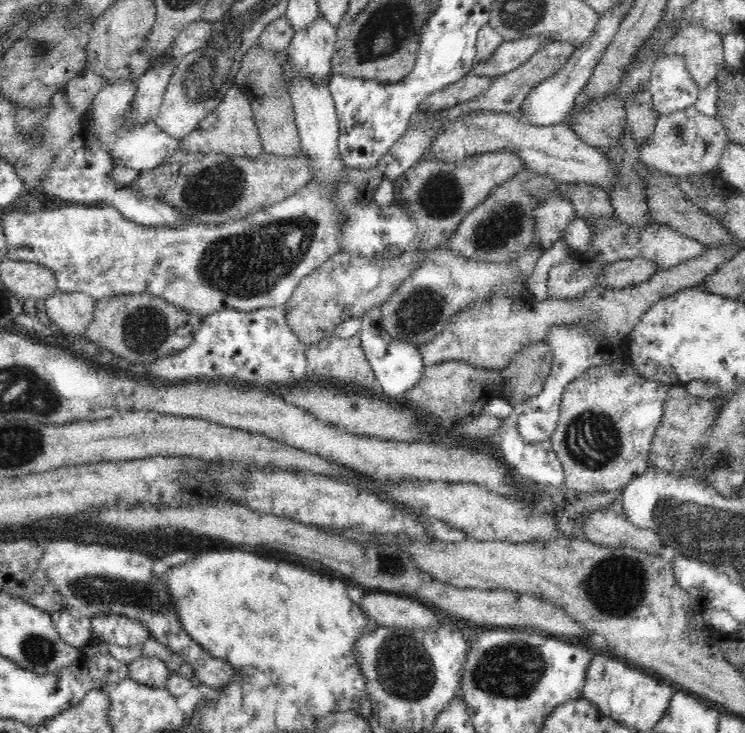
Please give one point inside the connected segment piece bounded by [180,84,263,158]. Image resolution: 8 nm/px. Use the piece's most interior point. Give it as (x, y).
(230, 129)

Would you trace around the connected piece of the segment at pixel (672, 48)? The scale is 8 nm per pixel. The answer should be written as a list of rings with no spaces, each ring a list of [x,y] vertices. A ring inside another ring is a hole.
[[[696,25],[681,26],[664,45],[663,56],[681,56],[699,90],[716,79],[725,65],[722,35]]]

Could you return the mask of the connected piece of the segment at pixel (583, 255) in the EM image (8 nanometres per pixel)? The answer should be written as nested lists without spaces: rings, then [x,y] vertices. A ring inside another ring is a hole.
[[[617,217],[598,218],[586,222],[592,238],[590,248],[586,252],[571,252],[570,258],[564,263],[556,264],[548,274],[548,297],[550,299],[574,299],[583,295],[587,290],[599,284],[599,274],[620,260],[646,258],[656,263],[658,272],[671,270],[688,260],[707,254],[708,248],[694,238],[688,238],[653,220],[650,226],[636,228],[624,224]]]

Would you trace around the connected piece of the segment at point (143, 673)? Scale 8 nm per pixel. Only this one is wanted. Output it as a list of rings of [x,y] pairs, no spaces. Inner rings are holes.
[[[140,657],[130,662],[128,666],[128,679],[144,686],[162,688],[165,686],[170,670],[165,661],[154,657]]]

